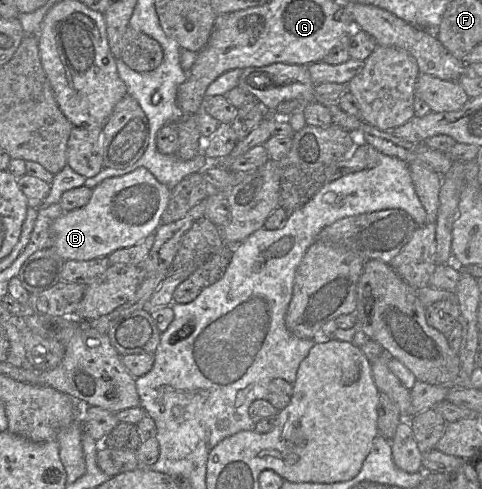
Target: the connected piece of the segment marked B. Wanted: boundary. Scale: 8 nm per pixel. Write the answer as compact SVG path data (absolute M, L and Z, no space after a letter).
M144 167L123 176L108 178L92 189L85 206L64 212L53 221L50 228L51 248L65 261L87 261L132 247L159 228L170 195L171 189L157 181Z

